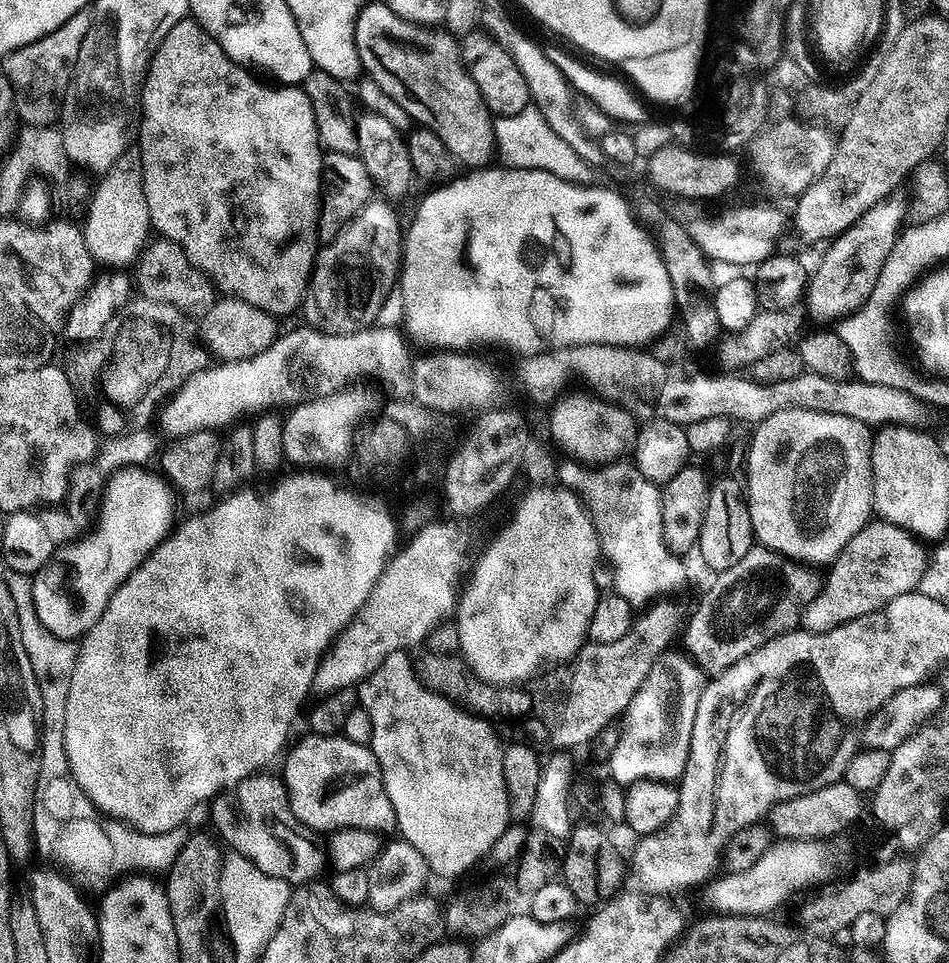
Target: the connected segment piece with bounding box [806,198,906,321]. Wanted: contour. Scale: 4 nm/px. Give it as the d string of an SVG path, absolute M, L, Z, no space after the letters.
M889 198L866 210L866 214L858 222L854 222L854 226L847 228L825 247L828 249L816 272L814 268L811 273L806 289L806 305L808 304L808 312L814 319L835 321L851 314L870 298L878 274L906 224L904 204L896 199Z

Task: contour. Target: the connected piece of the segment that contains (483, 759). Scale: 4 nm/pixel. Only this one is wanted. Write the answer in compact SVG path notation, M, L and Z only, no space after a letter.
M408 652L390 654L378 670L360 681L358 704L366 710L366 714L370 714L370 747L378 758L390 806L394 806L399 835L410 842L422 858L426 858L433 877L452 880L455 876L466 875L483 856L484 859L491 857L492 847L509 826L506 774L502 774L505 745L489 721L465 712L428 689L421 682L417 665L410 657Z

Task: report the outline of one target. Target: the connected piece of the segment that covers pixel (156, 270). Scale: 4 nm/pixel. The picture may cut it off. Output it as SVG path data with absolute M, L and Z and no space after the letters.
M163 238L153 239L135 261L135 268L137 272L134 272L134 282L143 299L169 304L193 318L204 317L210 306L217 302L216 285L209 280L205 272L194 266L194 262L190 262L190 258L186 258L182 246L174 242Z

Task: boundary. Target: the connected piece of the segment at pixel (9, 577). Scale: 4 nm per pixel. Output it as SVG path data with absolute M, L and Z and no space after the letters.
M5 571L2 576L10 590L10 598L14 602L14 610L18 618L18 634L22 634L22 647L26 650L26 658L30 658L30 666L36 675L38 690L42 698L42 731L40 734L40 769L38 770L38 790L34 794L34 830L32 839L37 853L45 856L57 869L63 870L77 885L104 890L117 878L125 874L148 873L160 874L172 867L174 858L178 858L178 850L186 846L190 832L181 826L174 830L166 830L161 836L151 836L131 828L123 820L109 819L108 832L95 820L98 809L86 793L80 789L72 776L68 761L66 734L67 730L67 699L70 698L71 678L75 674L75 666L79 658L79 647L71 640L60 640L39 621L32 601L32 580L20 572Z

